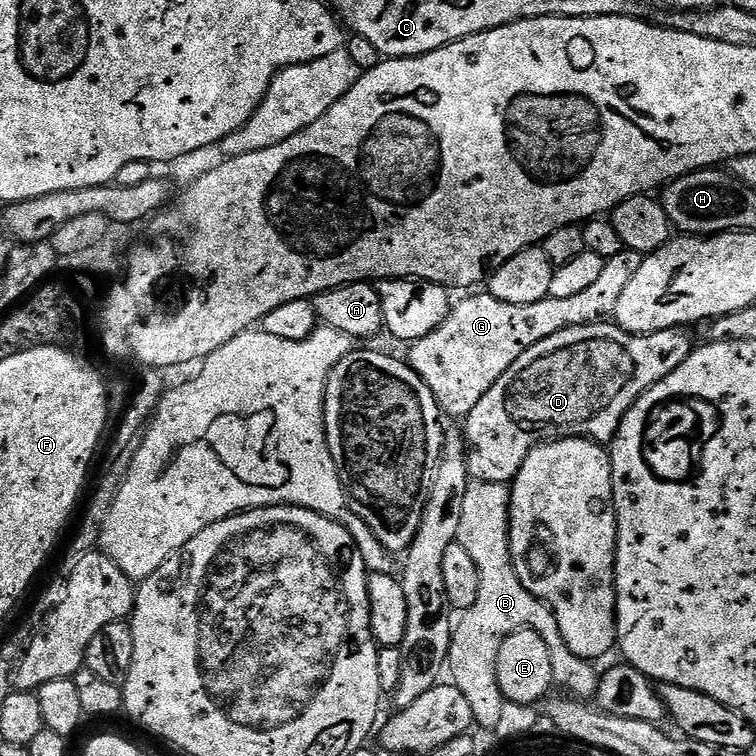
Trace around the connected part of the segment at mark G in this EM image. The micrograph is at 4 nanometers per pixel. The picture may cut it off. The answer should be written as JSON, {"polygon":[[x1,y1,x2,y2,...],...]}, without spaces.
{"polygon":[[625,248,604,262,602,278,598,278,586,294,569,300,549,298,530,306,514,306,490,294,465,295,468,297,453,307,445,324,409,347,412,349,406,355,407,363,435,394,445,417,467,418,470,410,482,402,482,394,486,394,486,390,490,390,490,386,498,382,498,378,502,378,530,346,534,346,534,342,542,342,542,338,550,338,550,334,558,334,563,328,594,324,611,317,618,298,622,298,622,290,630,286,630,278,638,274,643,261,641,253]]}

